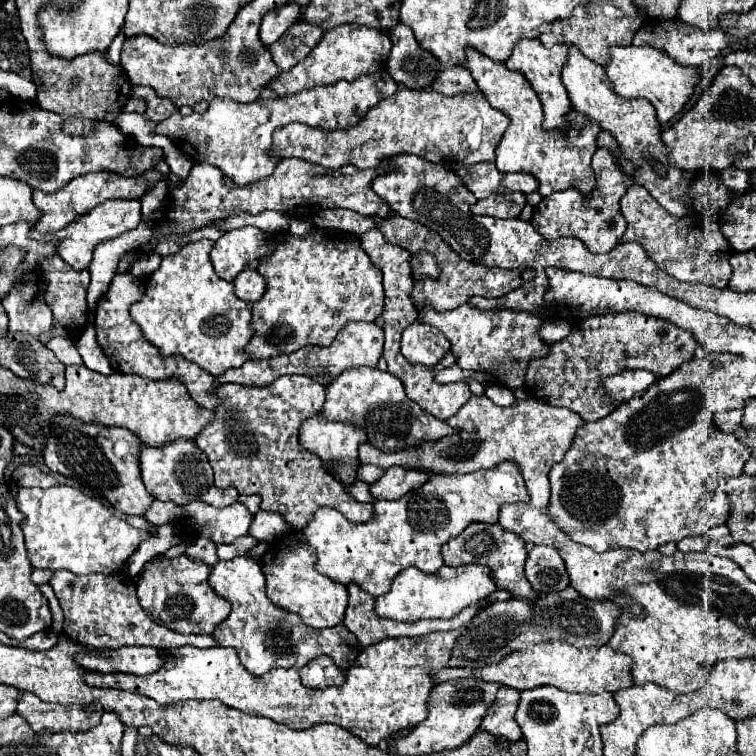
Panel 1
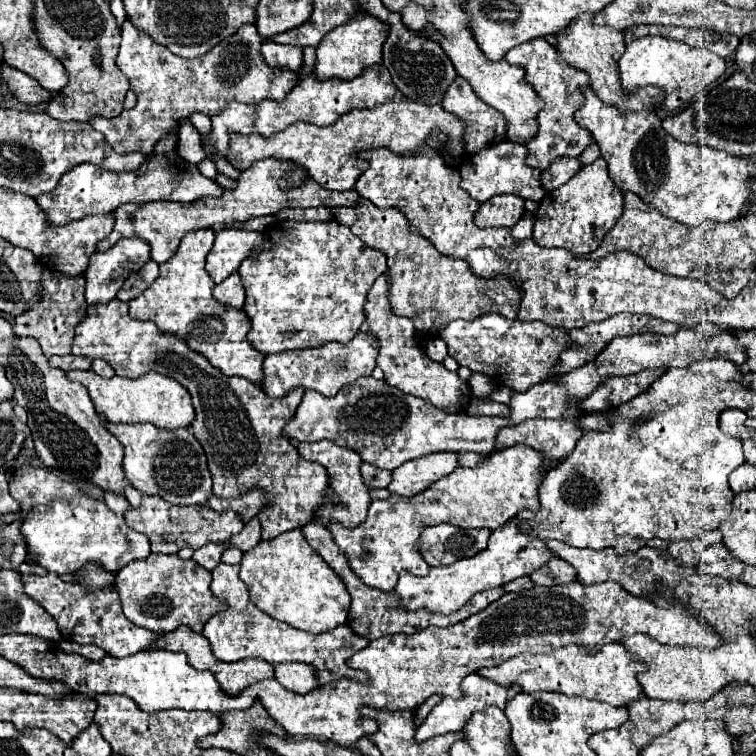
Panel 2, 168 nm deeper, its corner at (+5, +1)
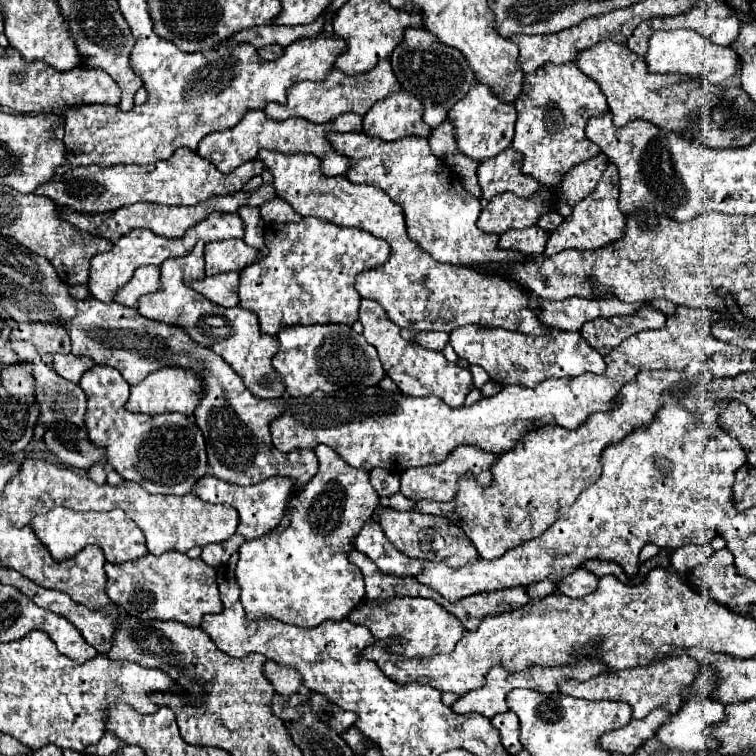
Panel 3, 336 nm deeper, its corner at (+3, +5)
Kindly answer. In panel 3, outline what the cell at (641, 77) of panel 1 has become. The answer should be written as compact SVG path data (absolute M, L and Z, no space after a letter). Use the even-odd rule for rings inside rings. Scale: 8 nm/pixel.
M681 28L681 30L669 30L669 32L661 32L661 30L653 32L653 36L649 38L645 64L649 72L655 72L655 74L673 72L673 74L685 74L691 78L705 78L711 84L721 84L733 76L739 60L731 46L717 46L693 30Z

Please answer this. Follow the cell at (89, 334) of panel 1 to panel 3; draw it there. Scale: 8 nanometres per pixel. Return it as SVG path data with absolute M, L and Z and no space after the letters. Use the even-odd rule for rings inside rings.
M95 364L79 382L87 394L85 426L89 438L107 448L107 462L125 480L143 486L151 494L185 496L207 476L205 438L197 424L185 414L133 414L125 410L127 382L117 368Z

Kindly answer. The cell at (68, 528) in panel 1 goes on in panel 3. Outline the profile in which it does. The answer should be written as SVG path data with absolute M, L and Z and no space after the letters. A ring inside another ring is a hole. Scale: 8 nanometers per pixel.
M57 506L49 510L47 514L39 514L29 524L37 538L49 548L53 560L63 562L73 556L77 556L87 544L97 544L103 548L107 562L121 564L121 562L133 562L147 554L147 546L143 540L141 528L123 512L123 510L111 510L111 512L73 512L71 508Z

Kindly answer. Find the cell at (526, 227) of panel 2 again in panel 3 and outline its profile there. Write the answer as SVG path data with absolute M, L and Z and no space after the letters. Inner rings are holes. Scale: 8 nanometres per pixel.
M529 226L521 230L509 230L503 232L499 238L499 246L505 250L519 250L523 254L541 254L545 248L549 234L541 230L539 226Z

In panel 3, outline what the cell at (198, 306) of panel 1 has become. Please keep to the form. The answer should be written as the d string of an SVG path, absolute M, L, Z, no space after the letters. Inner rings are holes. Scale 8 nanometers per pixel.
M197 242L193 250L187 252L185 256L167 258L161 264L161 288L153 294L139 298L137 302L139 314L145 314L145 318L151 320L177 324L179 328L183 328L197 344L219 354L237 374L241 374L241 378L245 378L245 386L249 386L249 390L255 396L265 400L283 396L285 386L281 382L281 376L271 366L271 358L277 352L277 338L269 338L259 332L259 322L253 312L247 312L239 306L221 308L217 304L211 304L189 286L189 282L205 278L203 250L205 250L205 242Z

